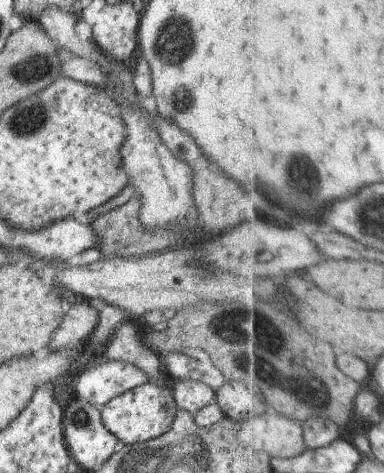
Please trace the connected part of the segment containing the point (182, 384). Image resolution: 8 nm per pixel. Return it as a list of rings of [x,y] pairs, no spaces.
[[[180,376],[180,381],[171,389],[173,399],[180,409],[195,415],[199,409],[214,400],[214,391],[203,382]]]

